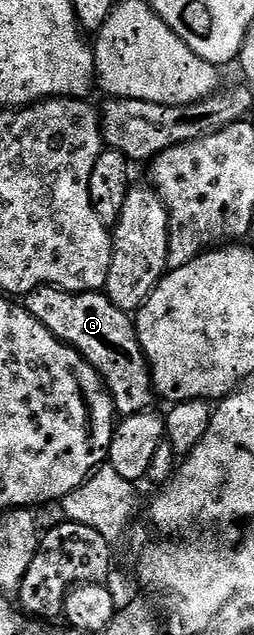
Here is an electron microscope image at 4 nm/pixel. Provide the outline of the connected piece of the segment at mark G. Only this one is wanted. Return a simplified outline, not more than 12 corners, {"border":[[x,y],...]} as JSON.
{"border":[[104,292],[23,304],[98,373],[121,417],[155,398],[134,318]]}

